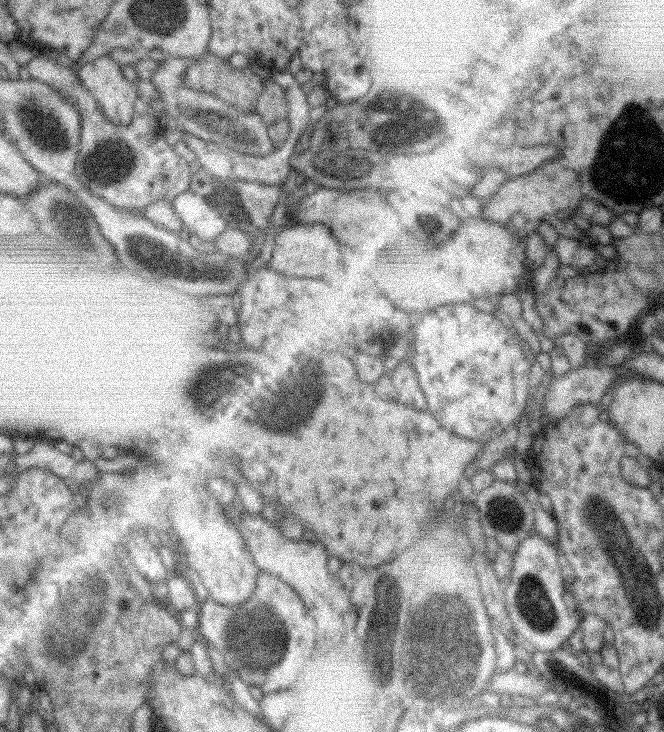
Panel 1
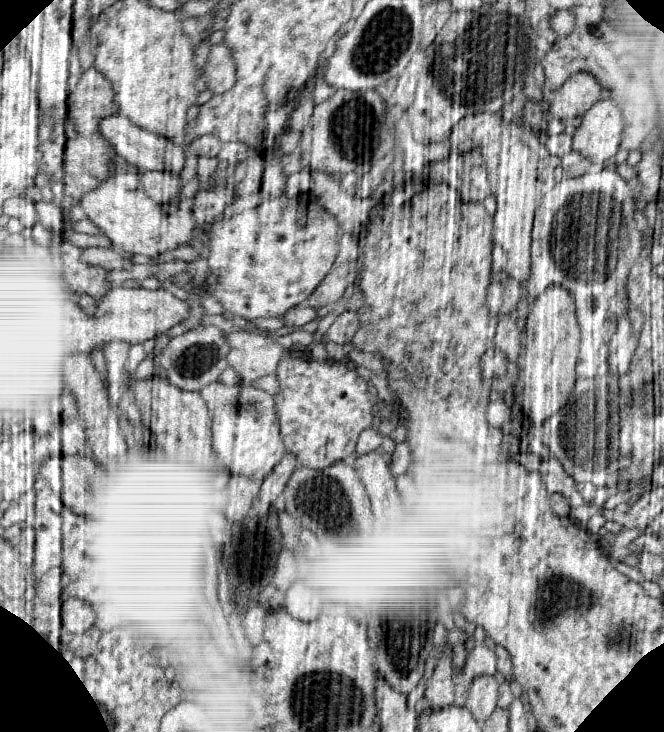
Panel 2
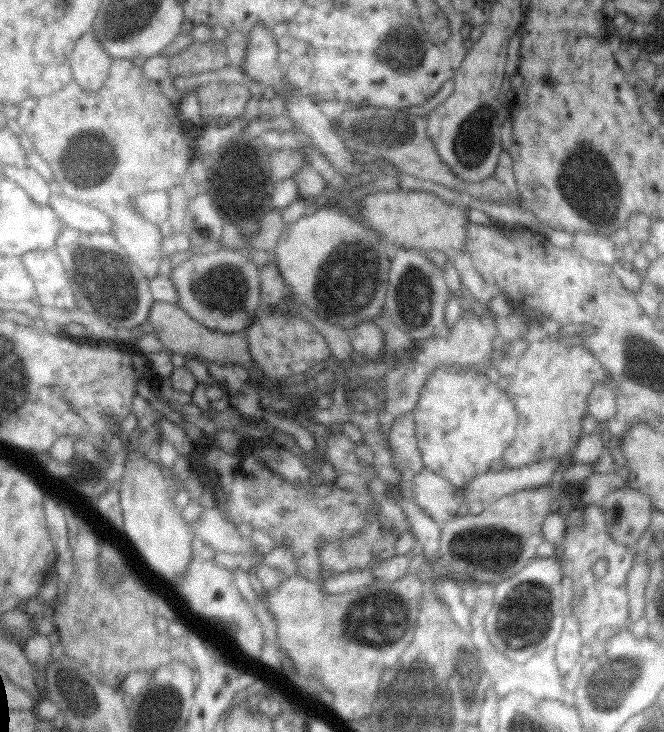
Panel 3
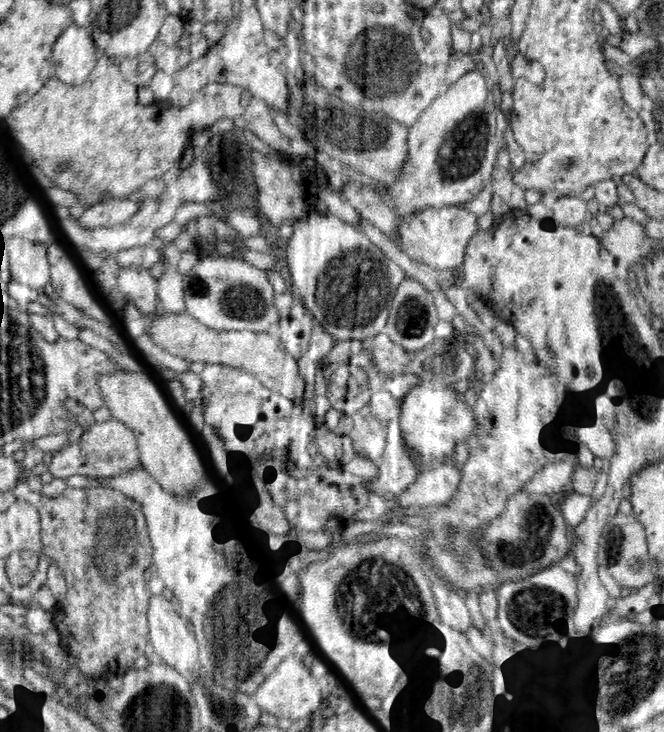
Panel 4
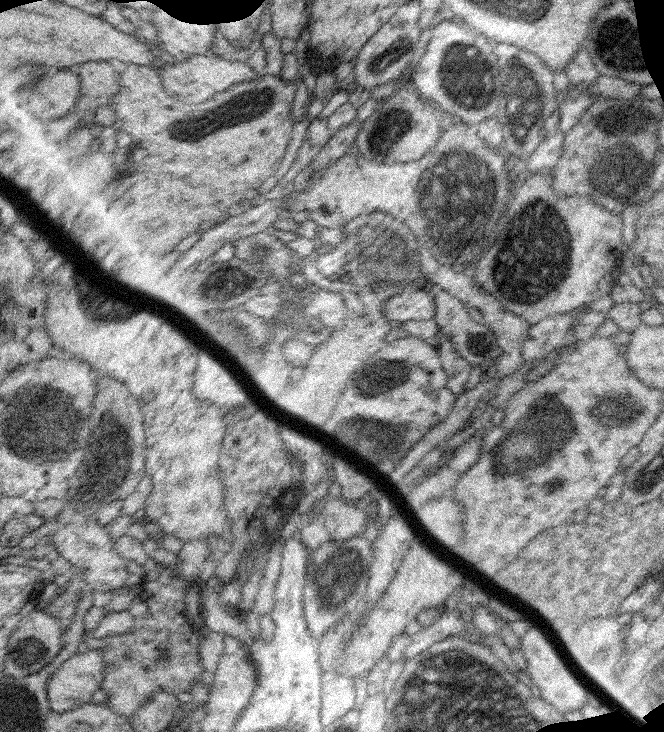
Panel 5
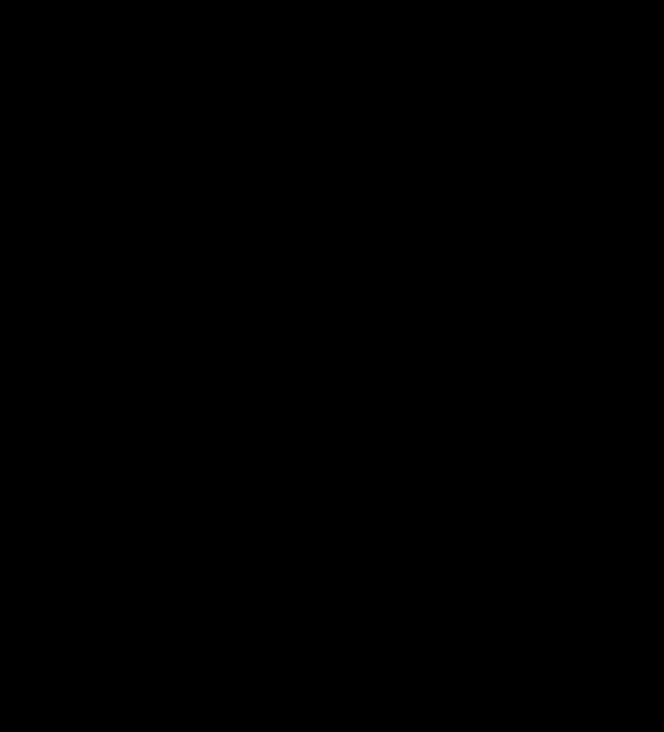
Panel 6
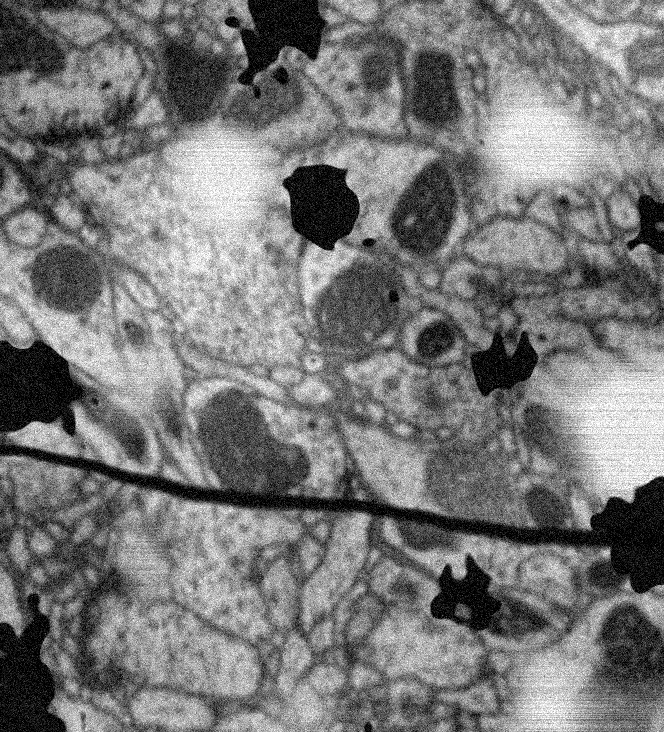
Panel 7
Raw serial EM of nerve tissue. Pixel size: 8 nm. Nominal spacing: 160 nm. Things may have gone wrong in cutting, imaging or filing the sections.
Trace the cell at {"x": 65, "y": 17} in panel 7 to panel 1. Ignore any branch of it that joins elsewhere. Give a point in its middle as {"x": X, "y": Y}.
{"x": 104, "y": 79}

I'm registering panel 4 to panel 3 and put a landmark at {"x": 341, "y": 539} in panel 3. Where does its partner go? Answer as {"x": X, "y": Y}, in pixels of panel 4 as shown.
{"x": 332, "y": 519}

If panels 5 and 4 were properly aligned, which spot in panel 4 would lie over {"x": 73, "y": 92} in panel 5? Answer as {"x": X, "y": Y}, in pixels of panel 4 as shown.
{"x": 635, "y": 190}

